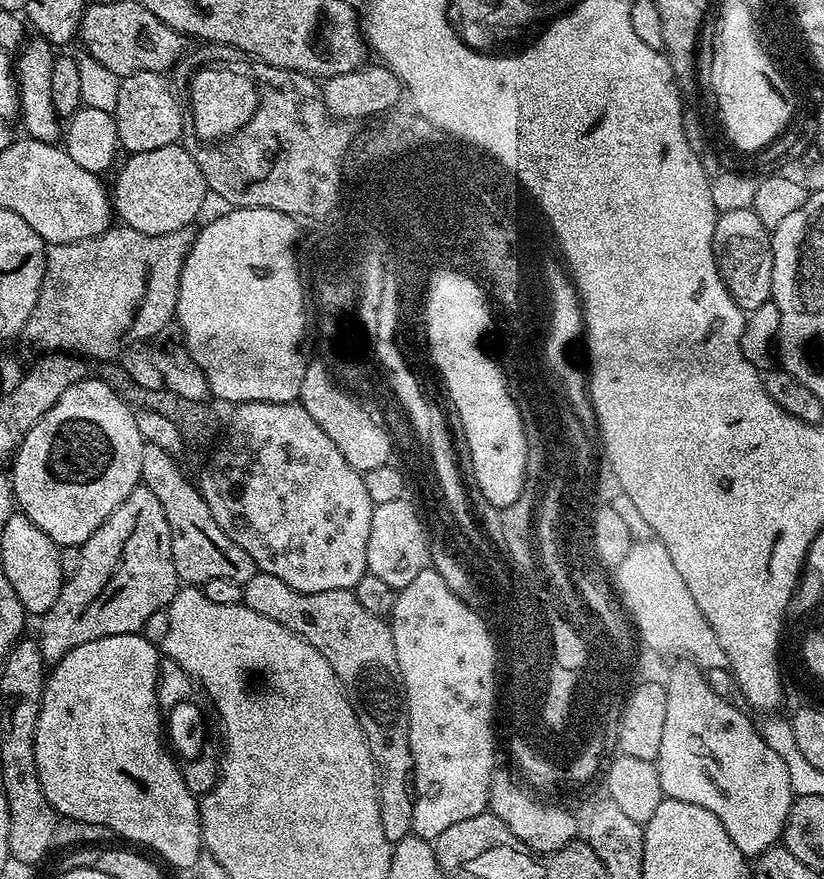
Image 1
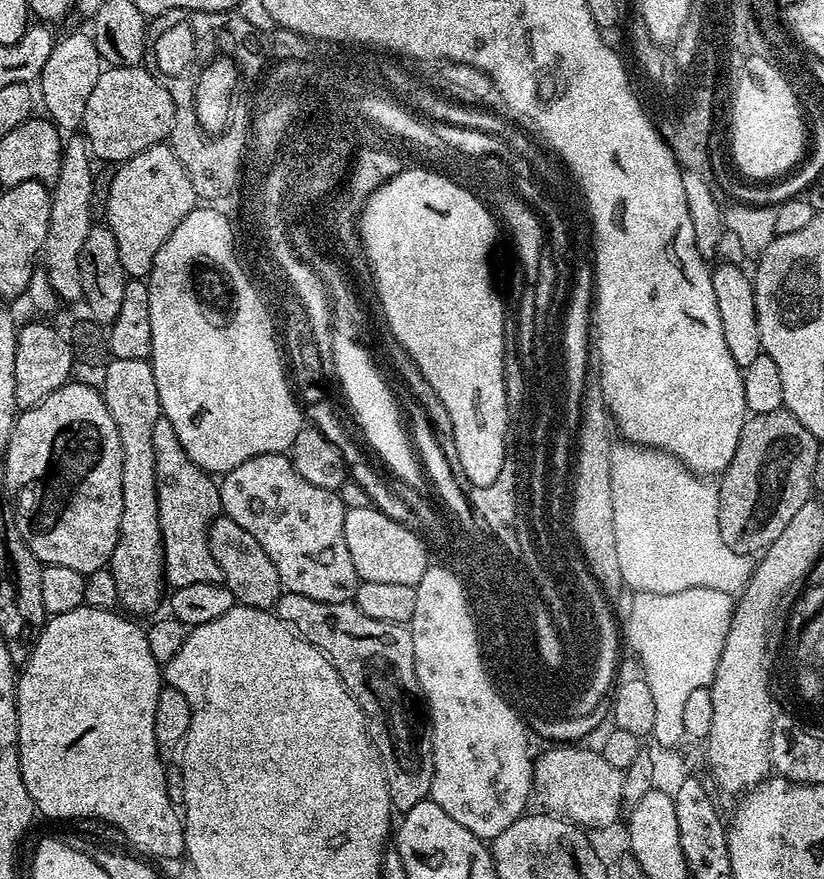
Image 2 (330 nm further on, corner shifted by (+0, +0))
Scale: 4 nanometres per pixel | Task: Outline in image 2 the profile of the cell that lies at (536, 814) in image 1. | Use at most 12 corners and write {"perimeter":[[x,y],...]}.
{"perimeter":[[584,746],[535,757],[535,795],[585,830],[625,807],[624,769]]}

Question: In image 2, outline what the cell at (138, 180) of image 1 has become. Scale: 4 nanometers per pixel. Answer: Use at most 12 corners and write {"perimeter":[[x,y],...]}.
{"perimeter":[[167,144],[123,161],[106,223],[128,278],[198,197]]}

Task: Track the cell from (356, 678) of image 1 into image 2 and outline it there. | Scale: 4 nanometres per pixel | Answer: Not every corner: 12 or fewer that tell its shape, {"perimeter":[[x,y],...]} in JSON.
{"perimeter":[[284,592],[274,611],[358,702],[393,809],[429,799],[411,627]]}

